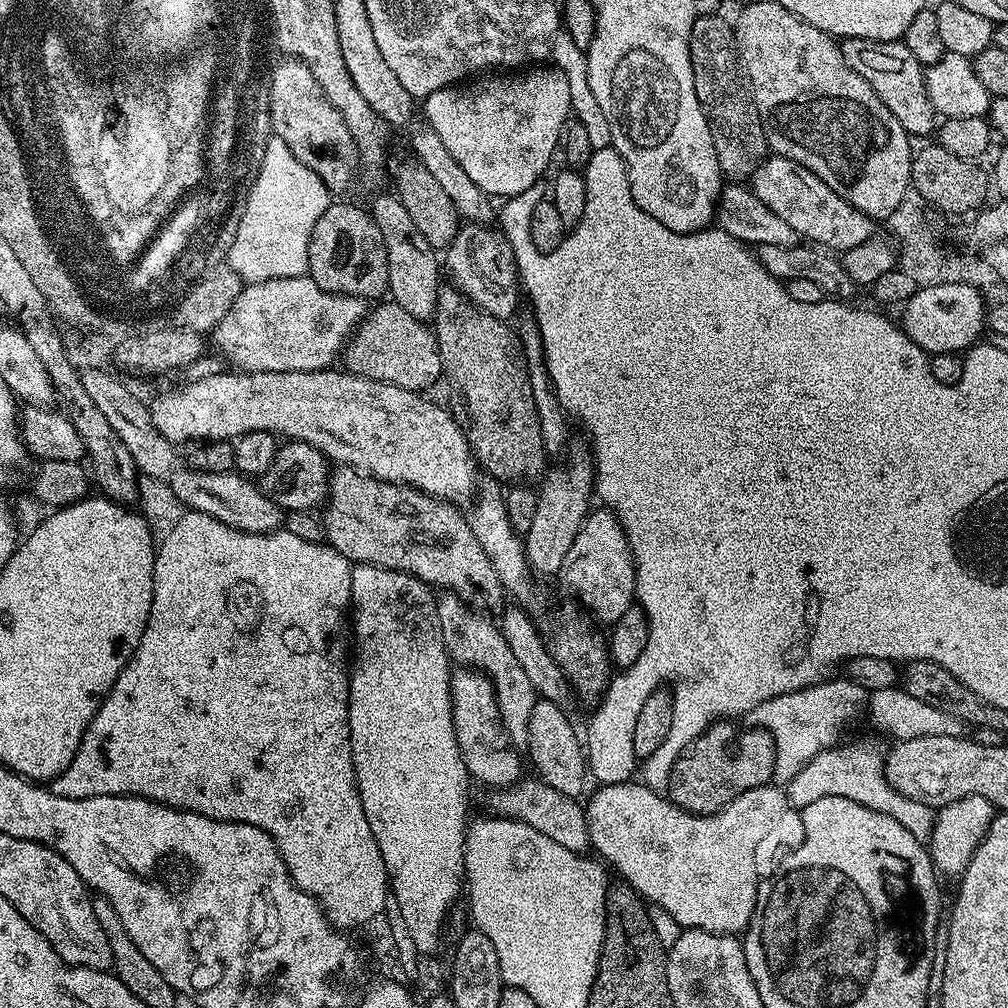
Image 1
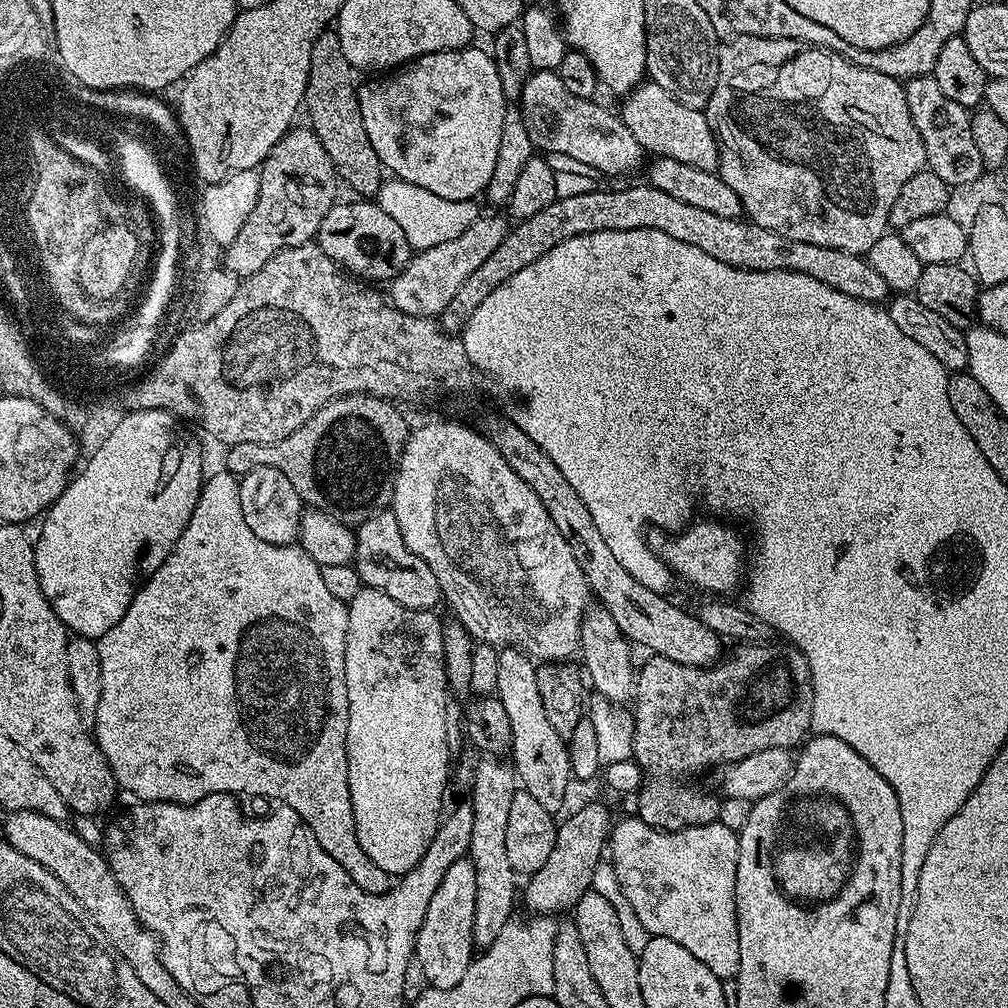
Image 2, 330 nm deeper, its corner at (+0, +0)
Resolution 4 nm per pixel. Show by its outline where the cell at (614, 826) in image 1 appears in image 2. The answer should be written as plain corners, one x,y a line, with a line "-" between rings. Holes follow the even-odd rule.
629,814
625,820
617,819
610,829
610,863
618,874
618,882
626,894
626,898
630,898
630,906
634,906
634,914
638,914
638,922
642,922
642,926
646,926
649,937
665,936
673,939
674,942
684,946
686,950
690,950
695,958
704,962
724,982
731,981
738,974
738,966
740,965
738,926
736,925
736,871
738,870
739,845
740,838
737,829
735,827
727,828
724,822
683,828
677,832
663,832
654,826
646,826
646,822
642,822
639,816

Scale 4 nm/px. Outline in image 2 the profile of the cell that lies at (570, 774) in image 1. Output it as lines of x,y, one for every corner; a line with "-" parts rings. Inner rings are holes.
504,646
499,649
498,686
495,695
506,706
510,714
512,746
510,760
516,770
523,791
528,792
550,813
559,813
568,792
568,780
573,779
568,744
565,737
550,726
546,709
542,707
542,694
538,694
537,665
527,652
518,646

